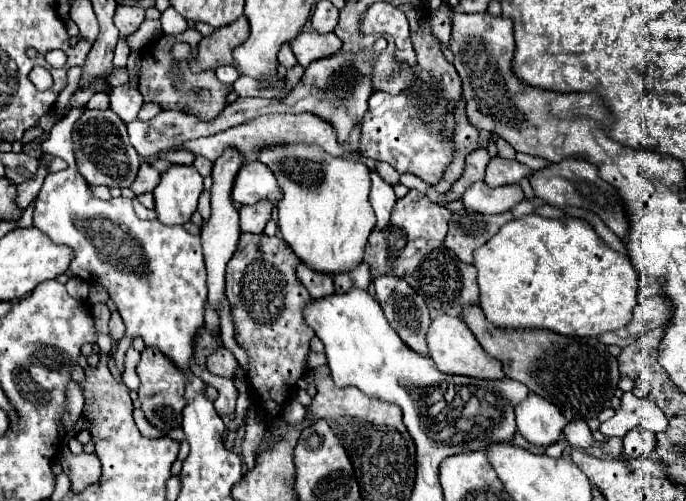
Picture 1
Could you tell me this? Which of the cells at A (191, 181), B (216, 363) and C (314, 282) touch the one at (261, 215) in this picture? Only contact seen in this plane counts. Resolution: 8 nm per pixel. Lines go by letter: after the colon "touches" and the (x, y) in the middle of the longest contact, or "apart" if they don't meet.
A: apart
B: apart
C: apart

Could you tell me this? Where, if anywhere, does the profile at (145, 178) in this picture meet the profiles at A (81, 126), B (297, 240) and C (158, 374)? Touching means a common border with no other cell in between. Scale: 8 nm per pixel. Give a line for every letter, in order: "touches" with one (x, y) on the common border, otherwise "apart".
A: touches (136, 174)
B: apart
C: apart

